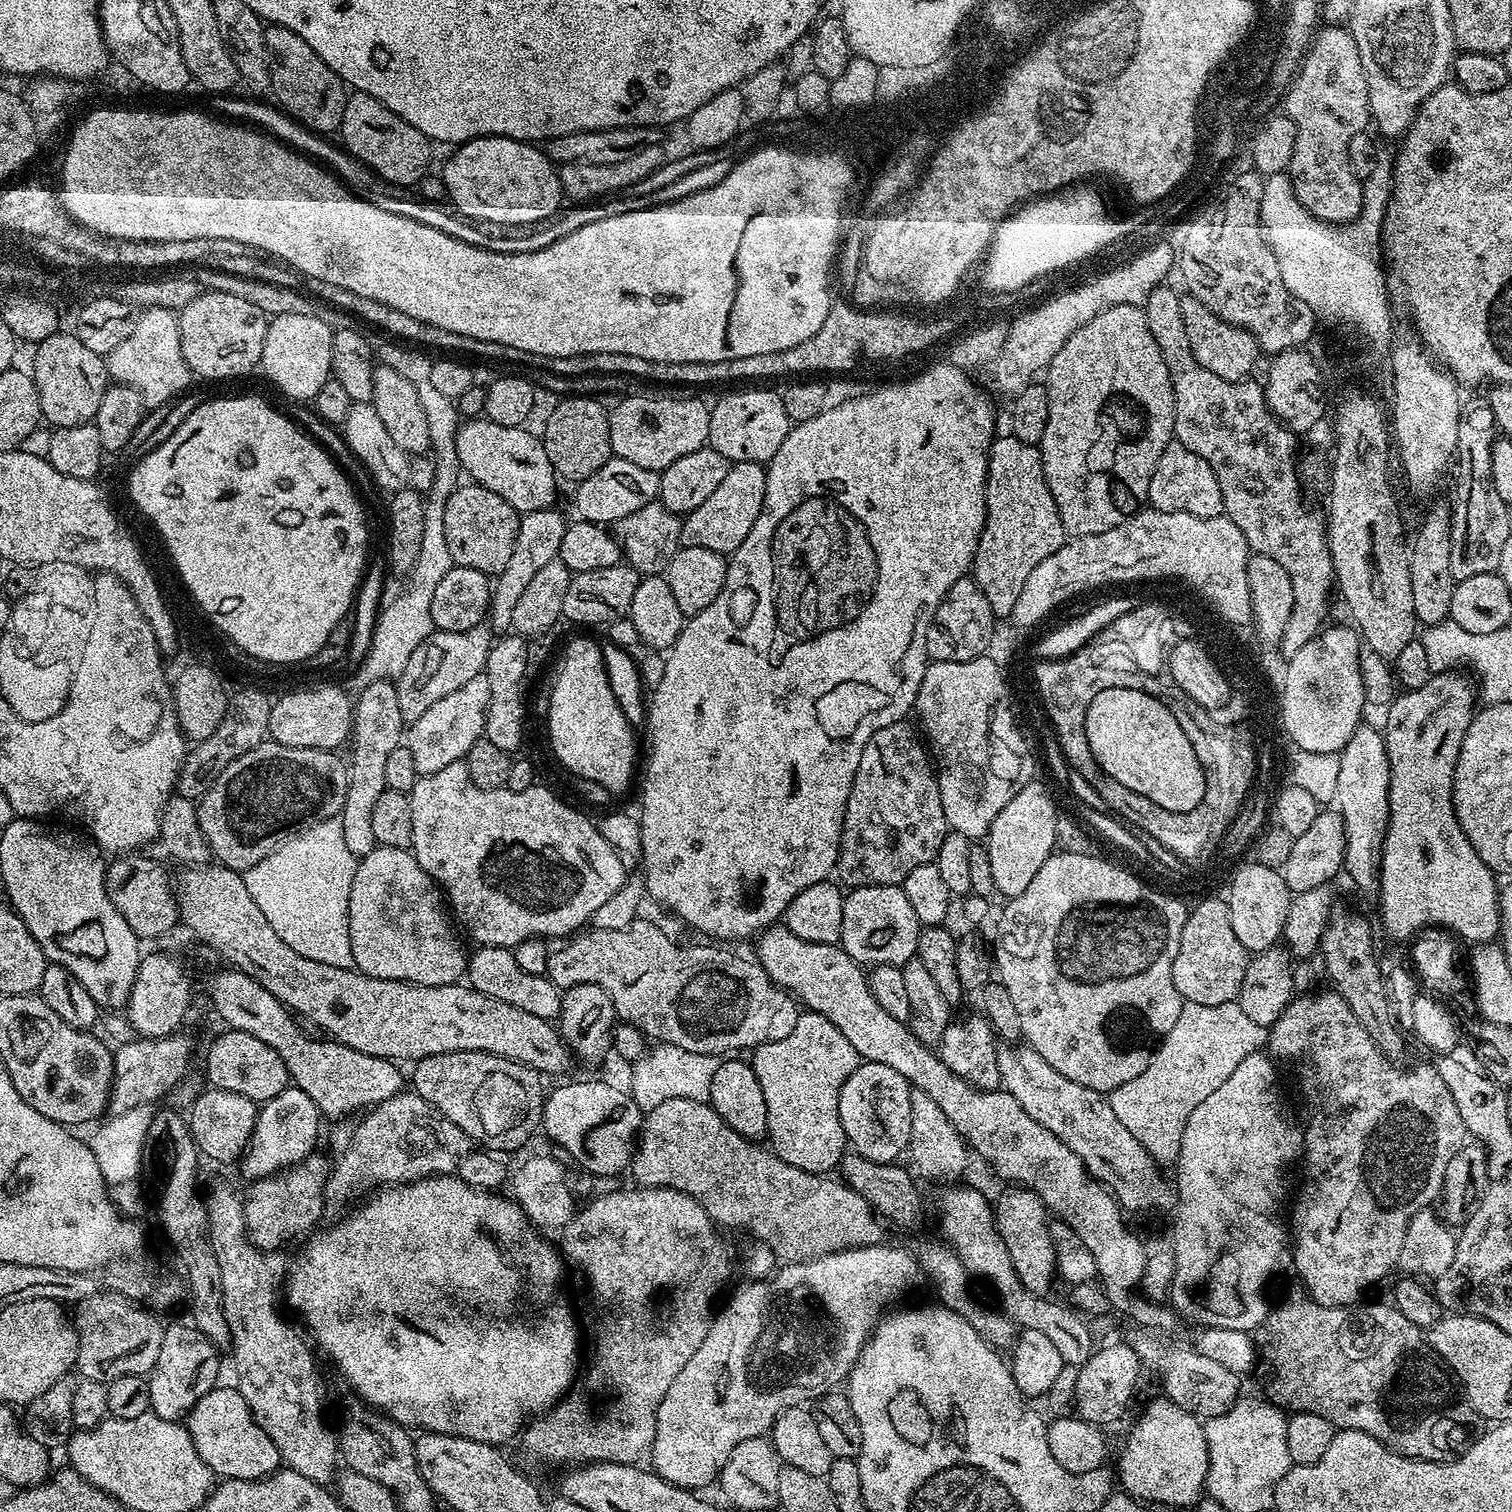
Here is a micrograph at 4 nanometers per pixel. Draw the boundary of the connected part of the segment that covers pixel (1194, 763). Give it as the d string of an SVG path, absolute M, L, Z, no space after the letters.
M1142 689L1102 690L1086 713L1086 735L1091 739L1094 758L1112 779L1119 778L1166 810L1194 810L1201 807L1207 790L1205 771L1186 728L1178 724L1173 709L1162 700Z

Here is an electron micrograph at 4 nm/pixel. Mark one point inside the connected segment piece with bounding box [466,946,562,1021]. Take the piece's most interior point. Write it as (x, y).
(492, 971)

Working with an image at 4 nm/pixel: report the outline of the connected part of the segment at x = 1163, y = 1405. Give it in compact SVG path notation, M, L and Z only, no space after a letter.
M1166 1398L1159 1399L1145 1406L1144 1413L1129 1430L1116 1460L1115 1475L1119 1487L1121 1484L1124 1487L1121 1489L1134 1500L1188 1510L1201 1499L1208 1483L1204 1425L1191 1412L1182 1410L1182 1406L1174 1406Z

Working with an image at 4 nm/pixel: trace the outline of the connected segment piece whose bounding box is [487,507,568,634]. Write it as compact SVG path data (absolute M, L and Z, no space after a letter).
M550 507L521 515L518 538L514 542L514 554L510 554L510 562L506 562L506 570L502 570L492 584L492 603L488 605L487 619L490 621L493 633L504 634L511 629L514 605L518 602L518 597L526 590L530 578L534 578L534 574L538 574L538 570L546 566L546 562L559 557L562 534L566 534L568 524L563 514L556 511L555 507Z

